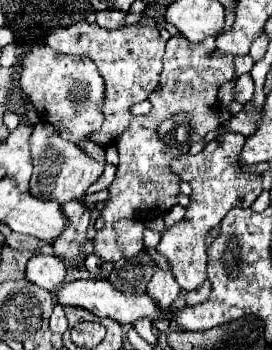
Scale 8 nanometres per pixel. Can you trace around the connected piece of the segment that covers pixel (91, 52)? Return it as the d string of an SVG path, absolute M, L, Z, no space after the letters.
M81 20L69 28L55 30L47 38L47 44L61 54L89 56L95 62L99 74L105 80L105 100L101 106L105 120L101 128L91 136L91 142L99 146L107 146L115 142L131 120L129 108L137 102L147 100L149 94L159 84L161 58L165 52L165 40L161 38L159 30L147 24L133 24L133 26L123 26L119 30L105 30L97 24L87 24L85 20Z

